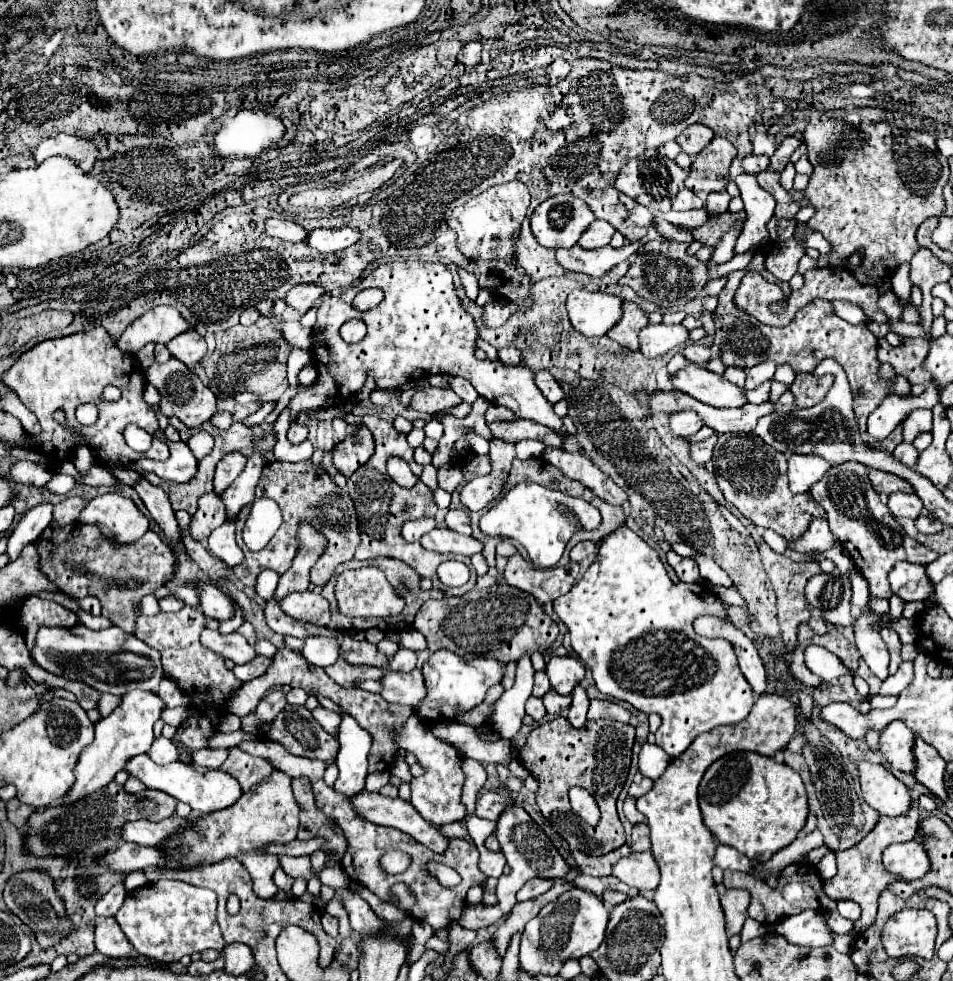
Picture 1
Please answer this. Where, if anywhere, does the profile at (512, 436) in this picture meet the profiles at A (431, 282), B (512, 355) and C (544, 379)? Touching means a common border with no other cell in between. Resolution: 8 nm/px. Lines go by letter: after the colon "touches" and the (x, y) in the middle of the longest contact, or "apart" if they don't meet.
A: touches (543, 426)
B: apart
C: apart

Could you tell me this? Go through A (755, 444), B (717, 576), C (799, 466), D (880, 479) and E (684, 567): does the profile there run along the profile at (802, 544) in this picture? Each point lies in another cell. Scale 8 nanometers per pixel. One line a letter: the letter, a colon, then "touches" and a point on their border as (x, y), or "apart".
A: touches (805, 529)
B: apart
C: apart
D: apart
E: apart

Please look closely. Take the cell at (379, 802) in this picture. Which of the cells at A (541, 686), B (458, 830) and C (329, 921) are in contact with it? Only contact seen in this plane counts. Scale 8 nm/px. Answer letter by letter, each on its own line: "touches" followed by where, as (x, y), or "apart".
A: apart
B: touches (443, 833)
C: apart

